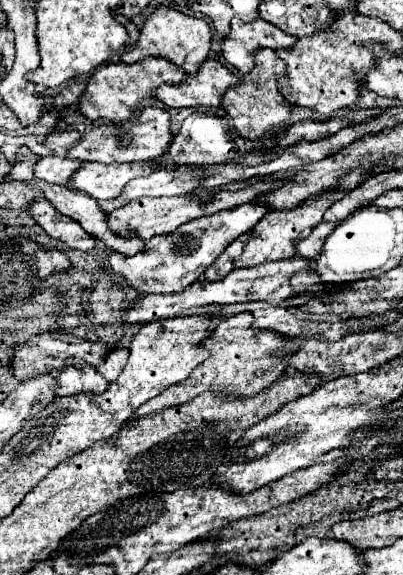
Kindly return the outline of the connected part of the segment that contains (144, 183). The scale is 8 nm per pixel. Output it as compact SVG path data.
M178 165L176 171L158 169L148 177L130 181L124 193L120 195L120 201L130 203L140 197L172 197L192 193L196 187L202 187L202 179L206 179L208 175L210 173L206 173L202 167L190 167L190 165Z

